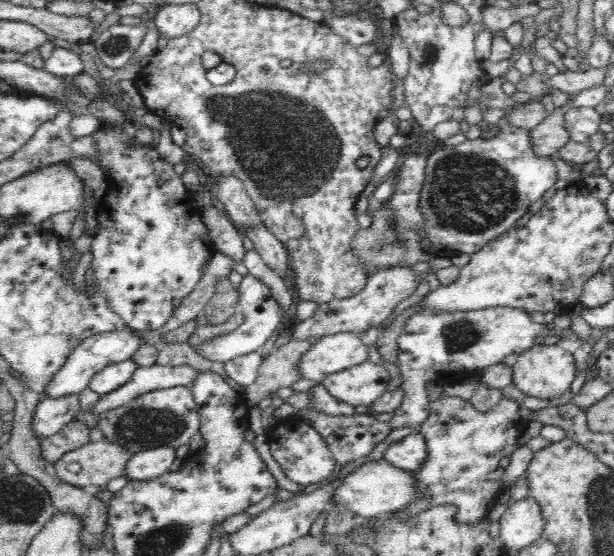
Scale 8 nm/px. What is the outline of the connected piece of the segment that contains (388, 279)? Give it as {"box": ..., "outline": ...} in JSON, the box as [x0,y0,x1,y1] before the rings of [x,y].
{"box":[293,265,422,340],"outline":[[[401,265],[373,272],[367,278],[365,288],[361,292],[347,298],[333,299],[329,302],[318,304],[313,316],[294,326],[293,339],[319,340],[325,335],[329,336],[341,332],[361,333],[371,328],[371,326],[377,327],[399,302],[403,302],[405,298],[415,294],[415,290],[419,286],[417,281],[420,277],[422,276],[417,276],[410,268]]]}

